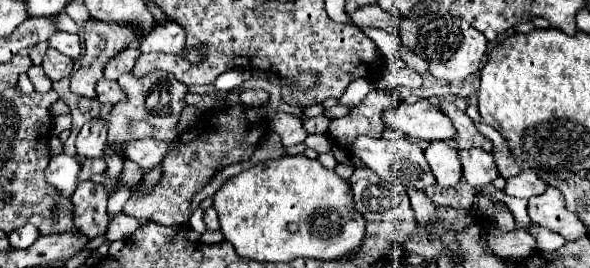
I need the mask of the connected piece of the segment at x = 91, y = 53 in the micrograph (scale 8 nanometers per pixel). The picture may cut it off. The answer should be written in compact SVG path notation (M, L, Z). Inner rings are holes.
M85 22L85 54L79 70L71 76L71 92L93 98L95 84L103 78L107 62L119 52L139 42L139 34L131 34L127 26L111 26L111 22Z

